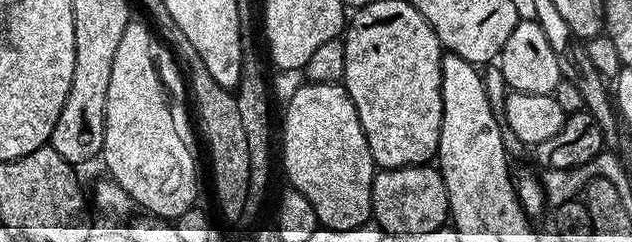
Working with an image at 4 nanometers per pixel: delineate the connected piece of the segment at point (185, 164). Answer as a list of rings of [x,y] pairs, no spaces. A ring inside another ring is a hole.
[[[132,21],[127,24],[125,34],[117,45],[117,54],[113,57],[113,73],[109,76],[107,90],[101,159],[102,162],[107,162],[106,174],[129,195],[132,204],[139,206],[140,203],[145,210],[155,214],[152,216],[160,220],[174,221],[181,213],[196,206],[199,179],[195,176],[195,159],[191,156],[186,141],[179,136],[179,131],[175,128],[175,119],[171,116],[171,107],[167,104],[167,95],[163,92],[159,71],[155,68],[155,55],[151,52],[152,28],[144,23]]]

